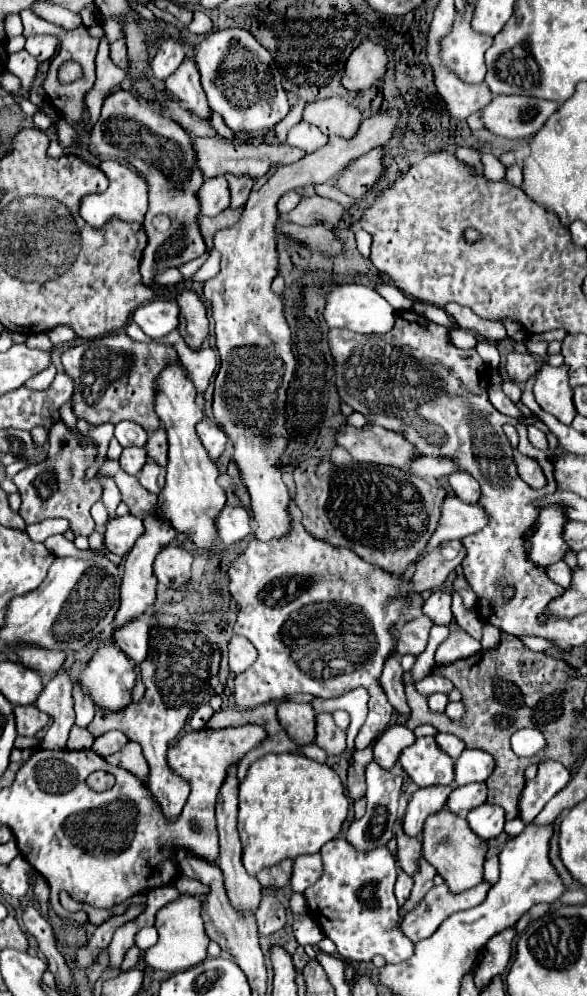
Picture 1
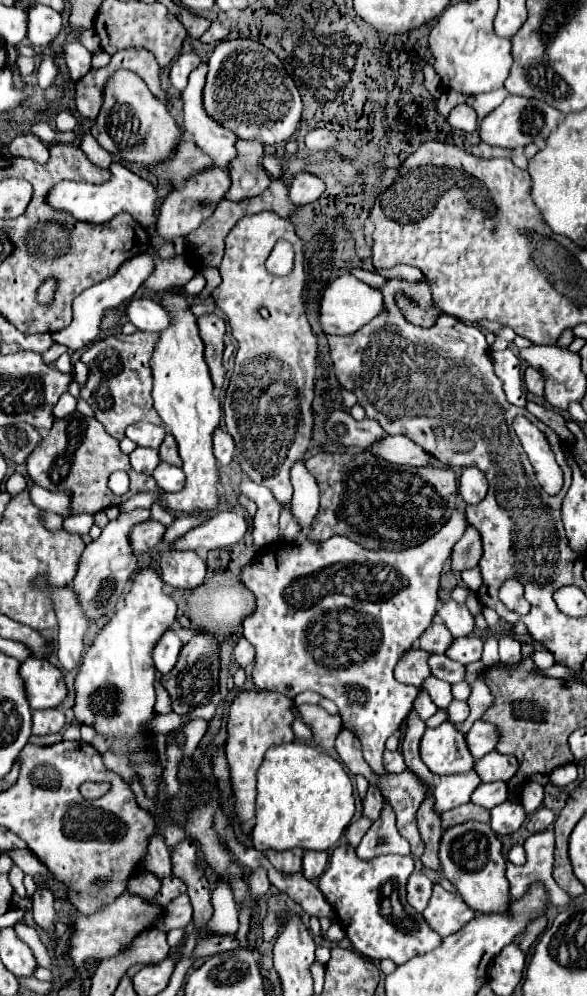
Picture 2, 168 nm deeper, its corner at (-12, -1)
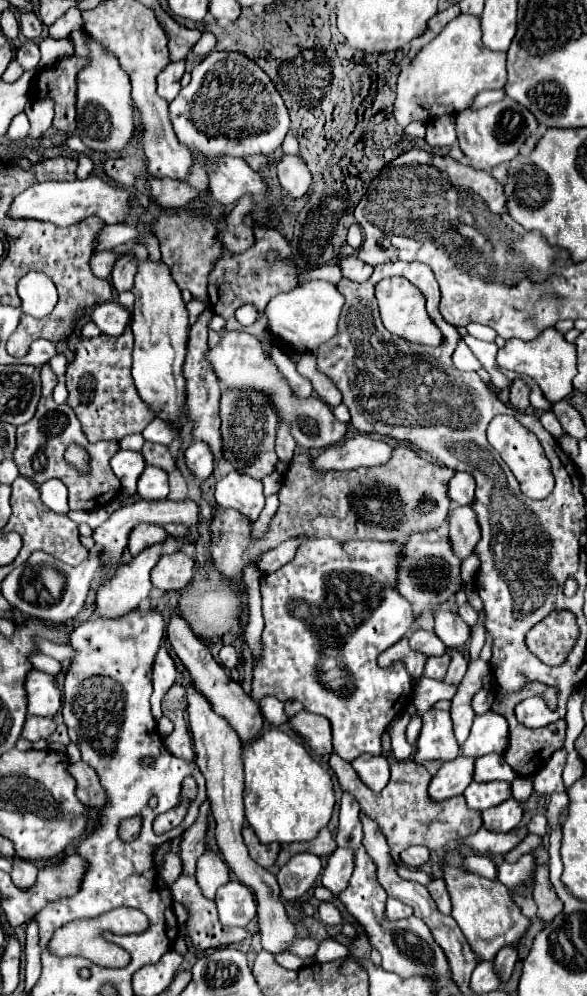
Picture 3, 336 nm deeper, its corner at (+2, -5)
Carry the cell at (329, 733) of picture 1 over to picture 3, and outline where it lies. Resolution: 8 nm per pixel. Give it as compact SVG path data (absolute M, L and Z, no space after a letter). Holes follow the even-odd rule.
M337 753L331 755L329 765L337 775L341 791L353 795L361 807L361 813L379 823L381 833L387 837L387 843L393 849L393 857L399 857L399 853L411 845L425 845L429 851L439 851L461 837L473 835L483 825L481 811L469 809L463 795L451 797L447 801L433 801L427 793L431 773L419 763L413 761L393 763L391 779L379 795L373 795L371 789L365 789L357 773L353 773L351 763L337 757Z

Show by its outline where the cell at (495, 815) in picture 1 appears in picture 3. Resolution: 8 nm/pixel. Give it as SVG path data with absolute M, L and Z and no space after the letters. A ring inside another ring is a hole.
M507 799L501 805L483 811L483 825L495 833L511 831L519 825L521 817L523 817L521 803L517 803L515 799Z

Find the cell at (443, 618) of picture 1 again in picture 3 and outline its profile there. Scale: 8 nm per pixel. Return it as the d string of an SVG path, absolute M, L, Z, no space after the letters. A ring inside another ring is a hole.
M441 607L435 613L435 633L451 649L459 649L469 639L467 623L453 611Z

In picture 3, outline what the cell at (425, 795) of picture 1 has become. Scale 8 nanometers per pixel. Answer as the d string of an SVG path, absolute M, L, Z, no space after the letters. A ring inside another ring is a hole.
M459 755L451 761L443 761L441 769L437 771L437 775L429 785L431 799L443 801L461 795L467 789L467 785L473 781L473 763L475 759L465 755Z

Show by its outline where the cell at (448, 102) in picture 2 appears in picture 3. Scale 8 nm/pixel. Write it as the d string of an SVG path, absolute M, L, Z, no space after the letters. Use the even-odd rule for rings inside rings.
M415 121L410 123L405 129L404 132L407 136L411 136L415 139L424 139L426 133L427 123L421 123Z

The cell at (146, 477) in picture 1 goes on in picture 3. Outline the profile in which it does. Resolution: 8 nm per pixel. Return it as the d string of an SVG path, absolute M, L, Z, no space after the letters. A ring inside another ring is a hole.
M147 465L143 475L137 483L137 495L141 499L167 499L169 495L169 481L167 473L163 469L157 469L153 465Z

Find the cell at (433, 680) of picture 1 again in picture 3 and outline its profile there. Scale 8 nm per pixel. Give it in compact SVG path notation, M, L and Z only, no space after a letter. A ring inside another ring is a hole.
M441 655L441 657L429 657L427 659L427 665L425 665L425 677L429 679L443 679L445 673L447 673L447 667L449 667L449 661L451 657L449 655Z

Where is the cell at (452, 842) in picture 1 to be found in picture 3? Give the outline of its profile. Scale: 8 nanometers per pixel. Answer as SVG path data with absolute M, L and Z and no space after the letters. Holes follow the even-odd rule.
M449 847L445 883L453 903L451 917L461 927L475 955L479 955L481 961L491 961L499 949L507 945L517 945L517 941L527 933L531 921L521 913L521 909L517 907L517 903L513 901L513 895L509 893L509 889L505 889L505 885L501 885L499 881L483 879L479 875L463 871L461 869L463 859L465 855L461 847Z

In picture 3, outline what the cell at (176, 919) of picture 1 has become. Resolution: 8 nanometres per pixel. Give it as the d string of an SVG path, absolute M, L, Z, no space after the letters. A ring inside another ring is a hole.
M207 849L199 857L195 877L201 885L203 895L207 899L215 899L215 891L219 889L219 885L225 885L229 881L229 867L217 849Z

